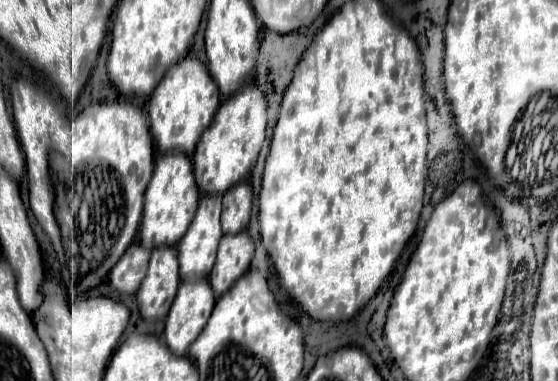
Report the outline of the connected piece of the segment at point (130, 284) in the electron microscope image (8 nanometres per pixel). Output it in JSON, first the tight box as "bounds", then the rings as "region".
{"bounds":[110,241,150,293],"region":[[[140,241],[130,243],[120,261],[110,271],[110,283],[120,293],[136,293],[140,287],[150,261],[150,251],[140,245]]]}

